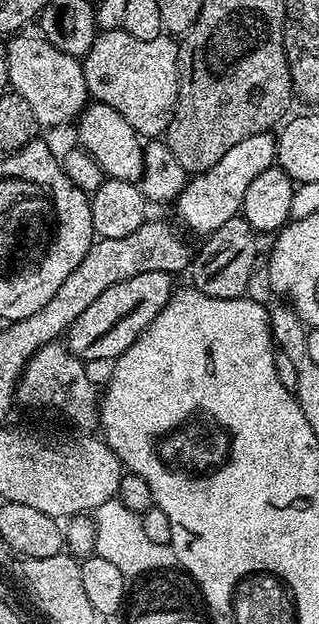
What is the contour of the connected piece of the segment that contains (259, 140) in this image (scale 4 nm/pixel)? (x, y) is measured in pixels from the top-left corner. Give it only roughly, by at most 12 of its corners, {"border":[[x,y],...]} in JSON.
{"border":[[253,133],[192,174],[173,204],[206,237],[240,214],[276,166],[276,136]]}

